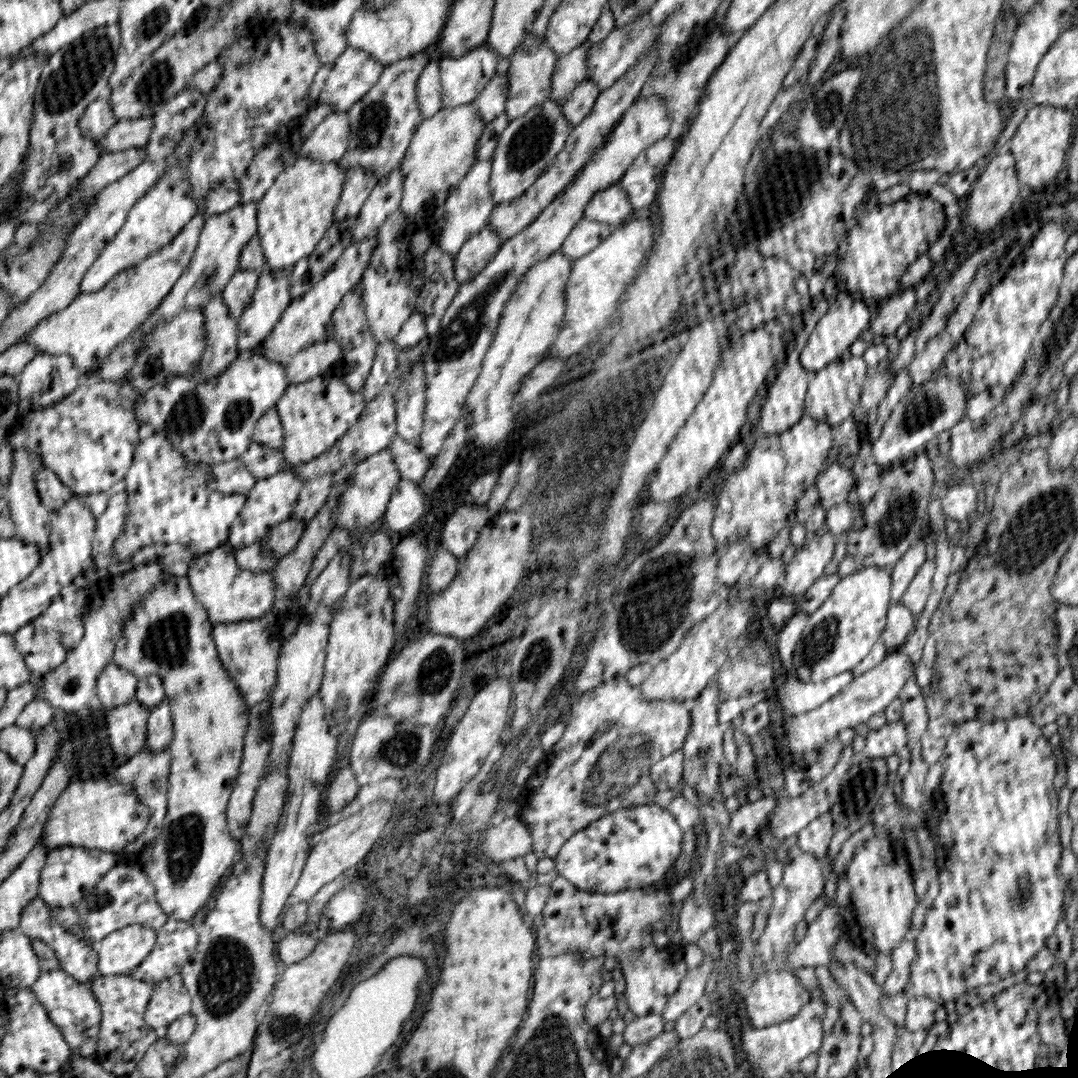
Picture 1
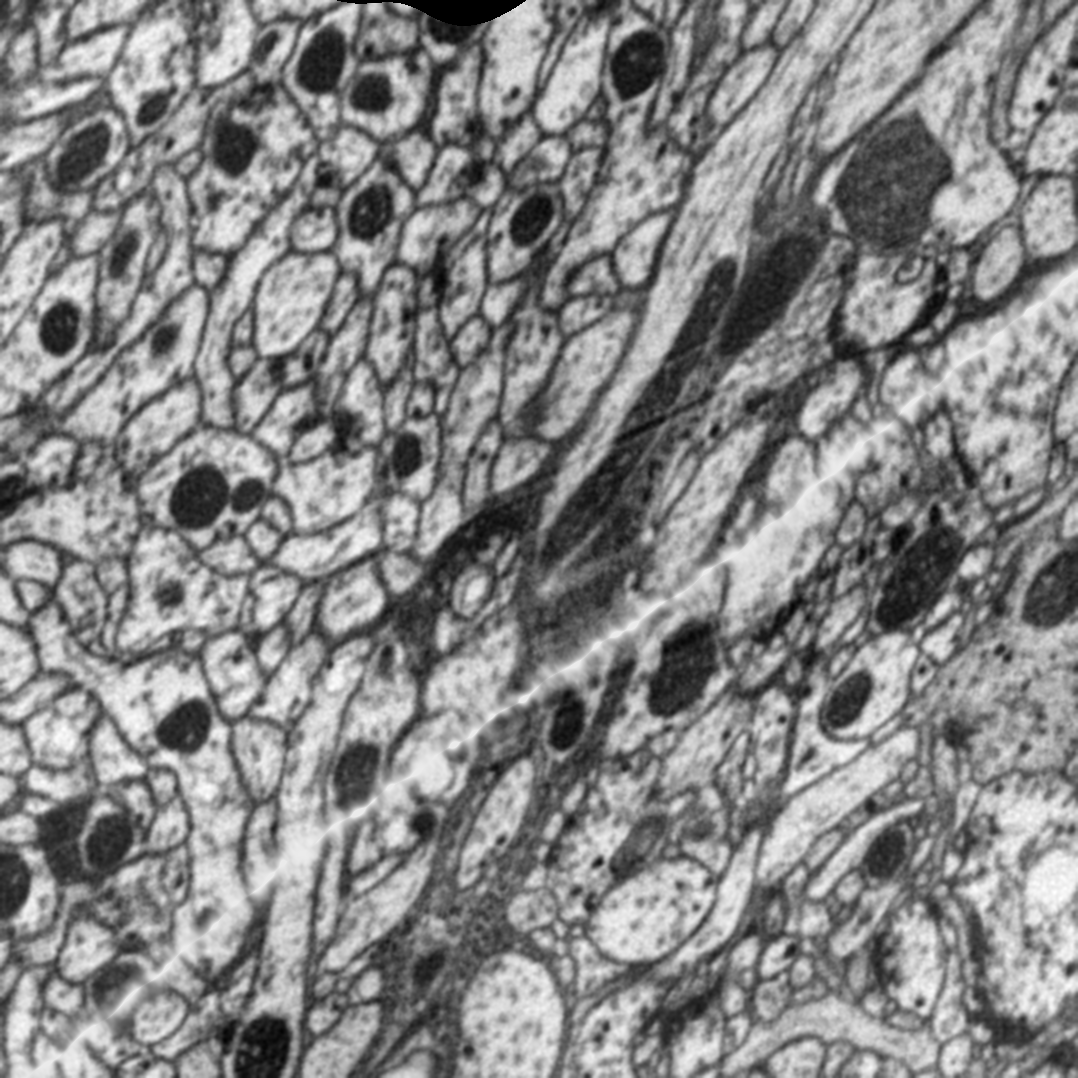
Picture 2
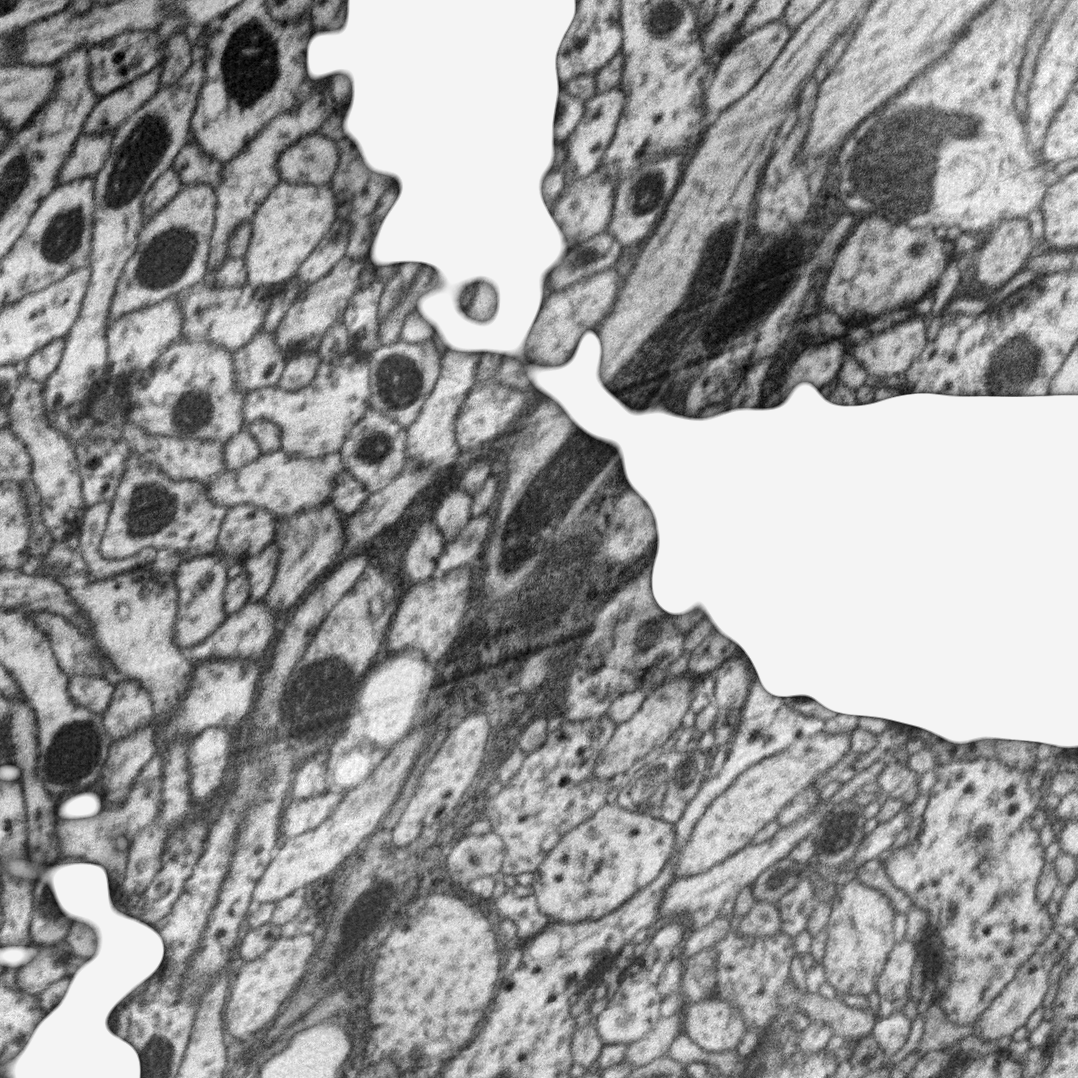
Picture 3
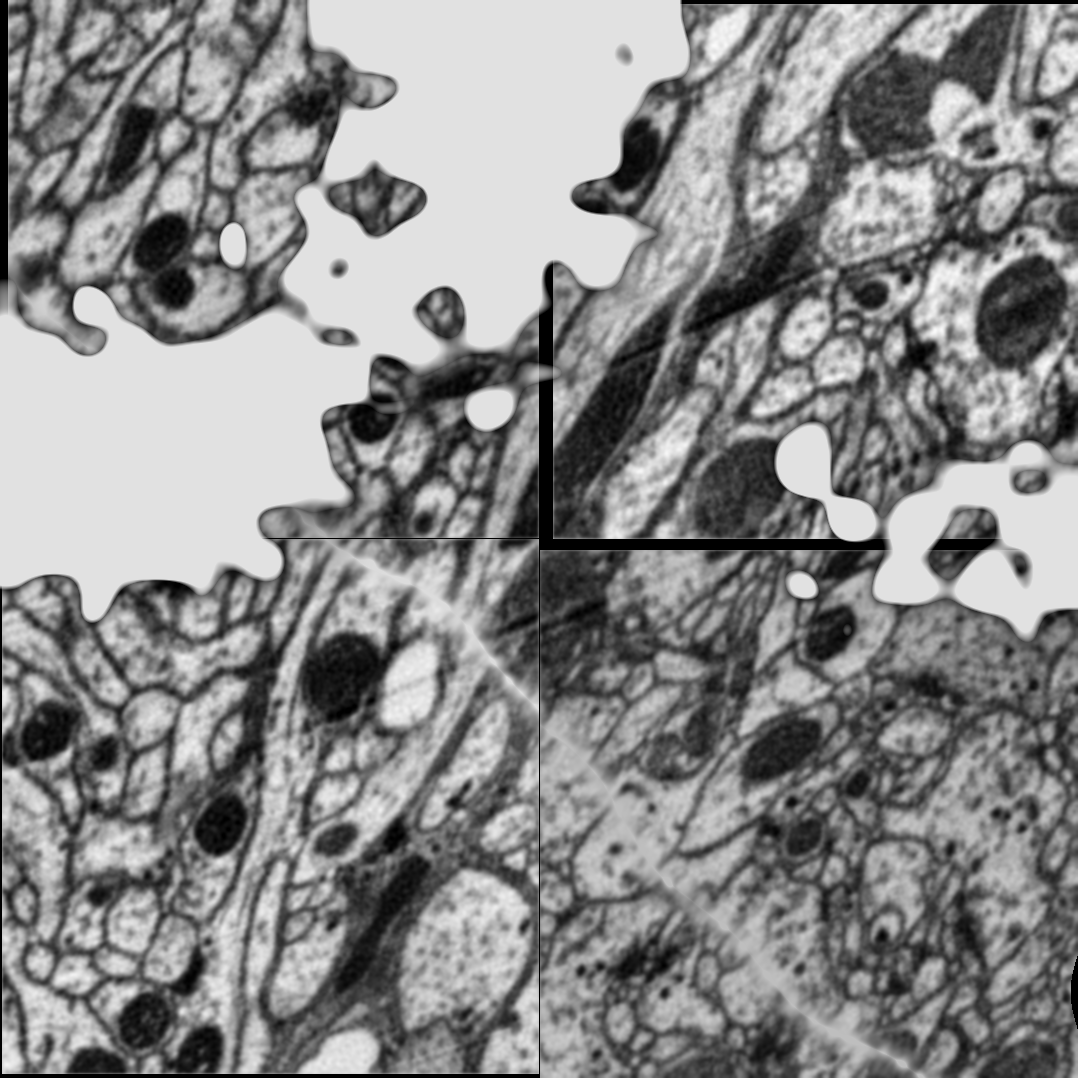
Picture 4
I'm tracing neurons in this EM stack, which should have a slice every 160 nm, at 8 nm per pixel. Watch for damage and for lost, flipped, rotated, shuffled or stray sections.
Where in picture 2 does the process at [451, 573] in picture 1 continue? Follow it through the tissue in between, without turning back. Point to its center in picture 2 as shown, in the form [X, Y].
[447, 633]

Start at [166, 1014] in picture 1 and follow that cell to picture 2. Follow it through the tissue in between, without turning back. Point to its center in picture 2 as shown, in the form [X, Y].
[200, 1067]

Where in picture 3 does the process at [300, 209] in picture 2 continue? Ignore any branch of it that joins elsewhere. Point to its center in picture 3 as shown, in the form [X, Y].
[247, 181]

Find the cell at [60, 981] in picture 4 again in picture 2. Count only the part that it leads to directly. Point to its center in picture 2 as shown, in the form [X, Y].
[113, 1043]

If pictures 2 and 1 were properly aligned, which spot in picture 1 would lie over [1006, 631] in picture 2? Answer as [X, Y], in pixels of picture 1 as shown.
[984, 572]

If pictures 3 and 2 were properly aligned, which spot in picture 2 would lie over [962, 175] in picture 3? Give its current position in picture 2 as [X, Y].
[949, 192]

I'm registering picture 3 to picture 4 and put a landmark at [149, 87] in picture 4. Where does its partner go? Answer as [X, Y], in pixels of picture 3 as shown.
[164, 99]

